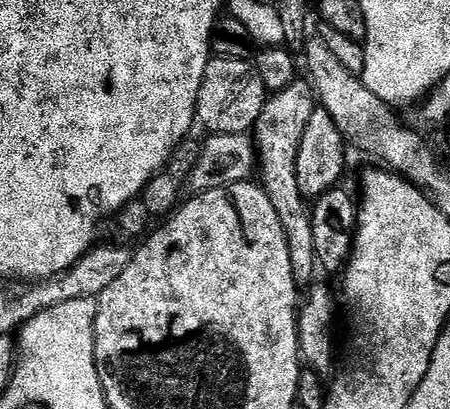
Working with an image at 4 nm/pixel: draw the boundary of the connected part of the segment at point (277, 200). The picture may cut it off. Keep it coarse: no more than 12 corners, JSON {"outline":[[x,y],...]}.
{"outline":[[310,80],[268,98],[253,130],[259,181],[281,219],[295,284],[319,271],[296,171],[316,107]]}

